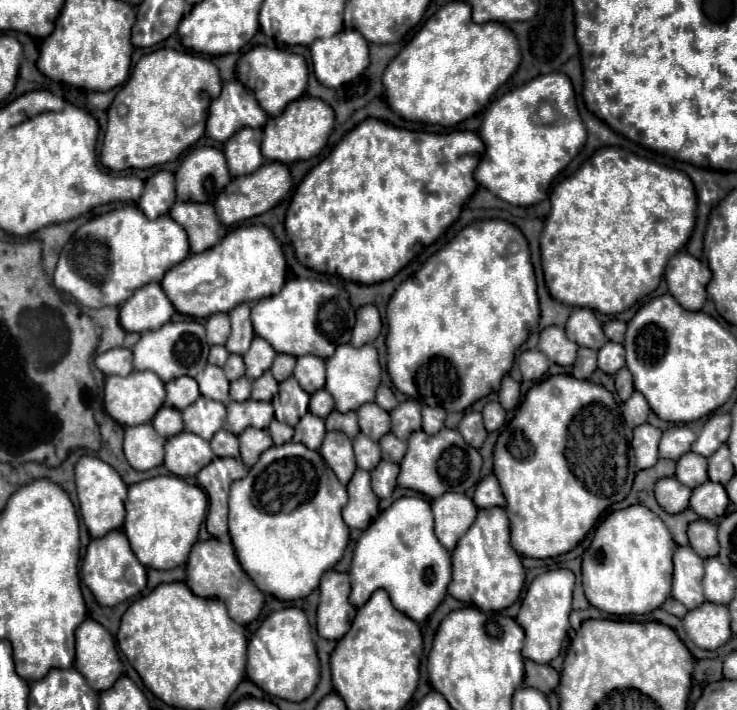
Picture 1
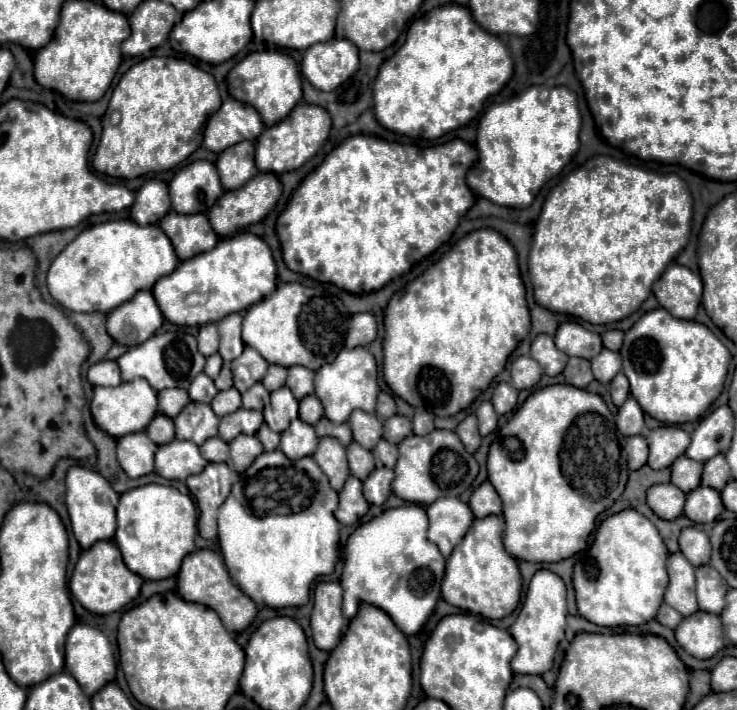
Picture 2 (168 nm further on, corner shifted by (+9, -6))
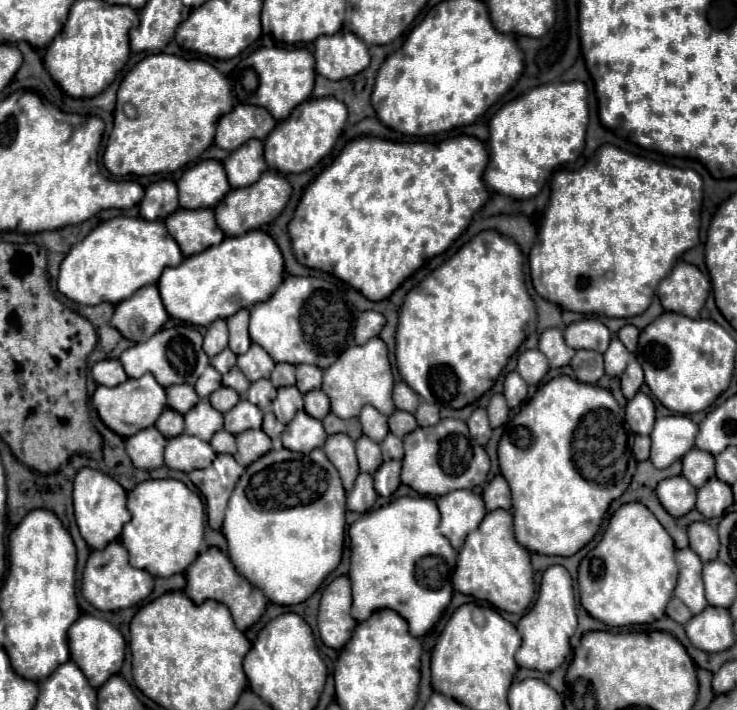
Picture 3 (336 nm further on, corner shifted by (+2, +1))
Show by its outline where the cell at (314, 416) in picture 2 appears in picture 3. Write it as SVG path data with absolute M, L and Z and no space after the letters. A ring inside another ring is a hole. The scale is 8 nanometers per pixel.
M314 389L314 391L306 393L304 395L304 411L308 415L312 415L314 419L326 417L326 413L330 413L330 401L328 401L326 393L322 389Z

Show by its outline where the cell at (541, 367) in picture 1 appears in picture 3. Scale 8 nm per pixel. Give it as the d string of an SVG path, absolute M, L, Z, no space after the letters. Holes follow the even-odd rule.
M530 349L530 351L522 351L518 357L518 373L522 375L522 379L528 385L536 385L542 381L542 377L548 371L548 361L546 355L538 349Z

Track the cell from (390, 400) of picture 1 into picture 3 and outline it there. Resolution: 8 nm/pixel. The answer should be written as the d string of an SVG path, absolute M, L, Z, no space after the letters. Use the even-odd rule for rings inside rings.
M402 381L402 383L396 383L396 385L394 385L394 403L396 403L396 409L414 413L416 407L418 407L418 403L420 403L420 397L418 397L418 393L414 393L414 391Z

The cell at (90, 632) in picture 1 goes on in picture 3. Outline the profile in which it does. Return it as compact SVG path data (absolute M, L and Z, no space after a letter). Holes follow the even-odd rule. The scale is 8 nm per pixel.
M80 615L78 621L74 621L74 625L70 627L68 643L70 643L72 661L82 669L82 673L86 675L88 683L94 689L98 689L108 677L118 673L120 667L122 667L126 641L120 635L120 631L112 623L108 623L104 619L98 619L94 615Z

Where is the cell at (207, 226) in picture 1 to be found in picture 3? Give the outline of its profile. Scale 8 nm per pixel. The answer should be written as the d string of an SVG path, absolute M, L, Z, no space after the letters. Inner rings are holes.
M178 209L166 217L166 229L174 241L178 241L182 253L194 255L210 245L218 245L224 239L222 229L218 229L212 209Z

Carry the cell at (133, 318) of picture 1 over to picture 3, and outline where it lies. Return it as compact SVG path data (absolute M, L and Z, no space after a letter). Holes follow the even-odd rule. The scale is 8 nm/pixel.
M146 285L130 299L116 305L110 325L130 341L148 341L166 321L168 313L162 305L158 287Z

